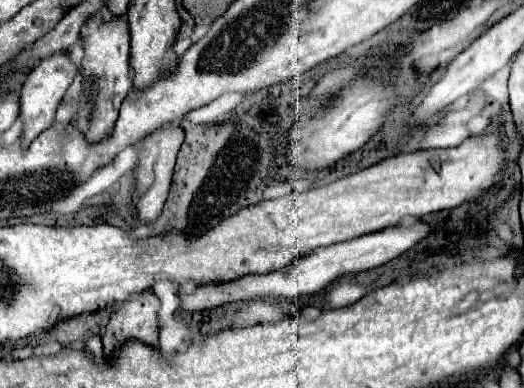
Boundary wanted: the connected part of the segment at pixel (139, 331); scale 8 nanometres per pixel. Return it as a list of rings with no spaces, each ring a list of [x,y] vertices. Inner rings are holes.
[[[153,289],[131,295],[123,303],[115,305],[111,319],[103,331],[103,349],[109,355],[125,339],[139,339],[147,345],[159,347],[157,343],[157,311],[159,299]]]

